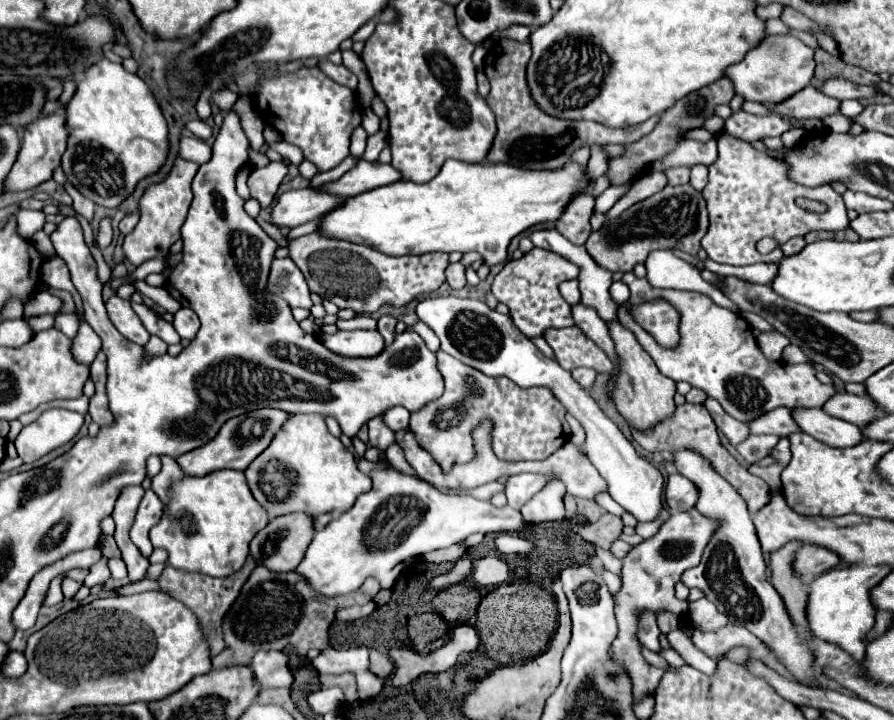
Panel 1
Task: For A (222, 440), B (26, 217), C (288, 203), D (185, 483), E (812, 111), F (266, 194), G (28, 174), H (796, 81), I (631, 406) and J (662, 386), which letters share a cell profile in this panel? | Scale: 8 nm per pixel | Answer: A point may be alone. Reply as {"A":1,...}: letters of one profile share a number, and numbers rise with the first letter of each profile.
{"A":1,"B":2,"C":3,"D":4,"E":5,"F":6,"G":7,"H":8,"I":9,"J":9}

